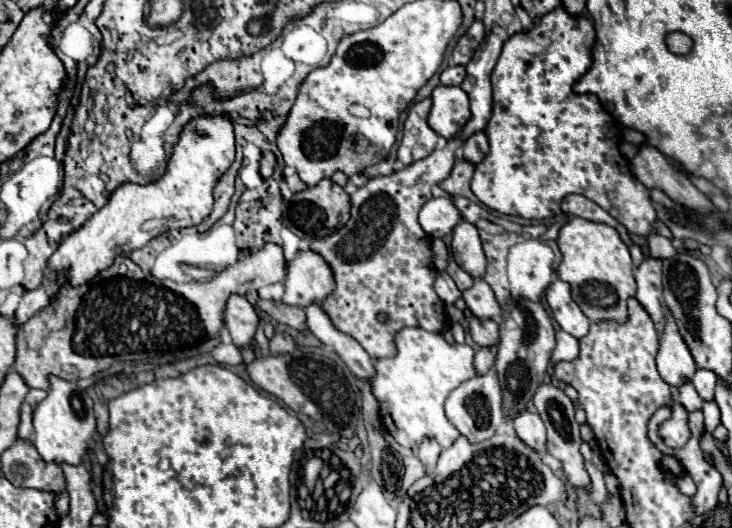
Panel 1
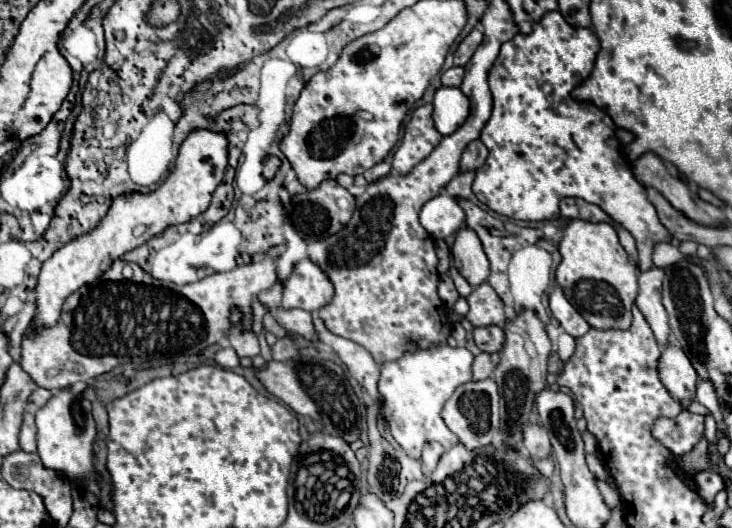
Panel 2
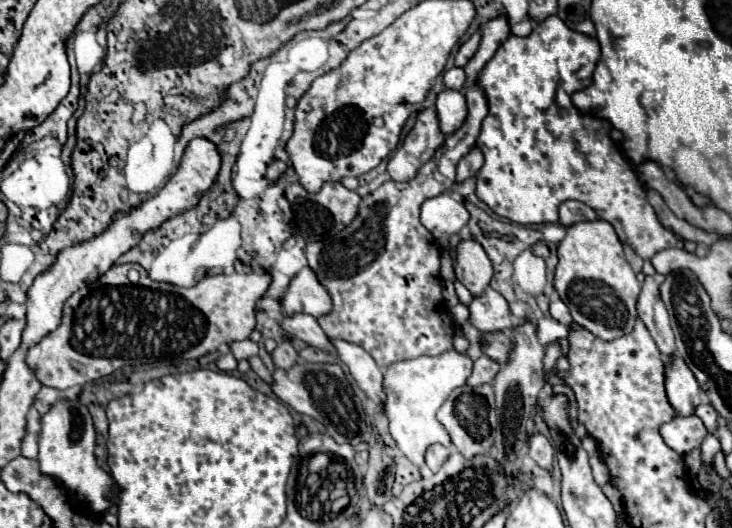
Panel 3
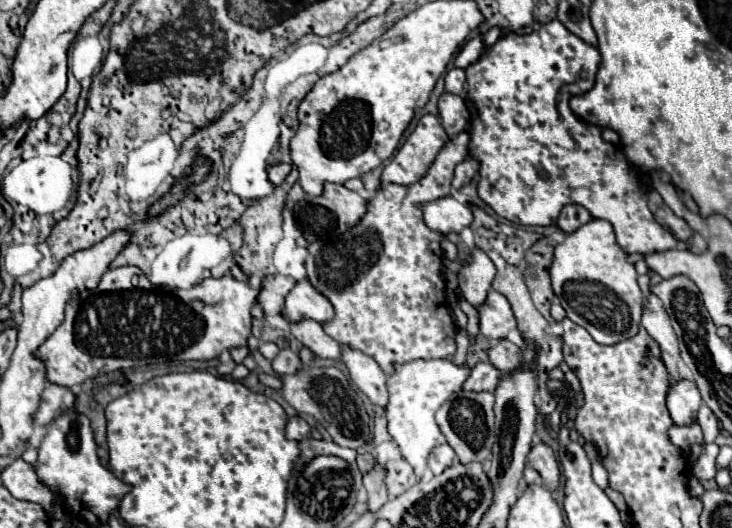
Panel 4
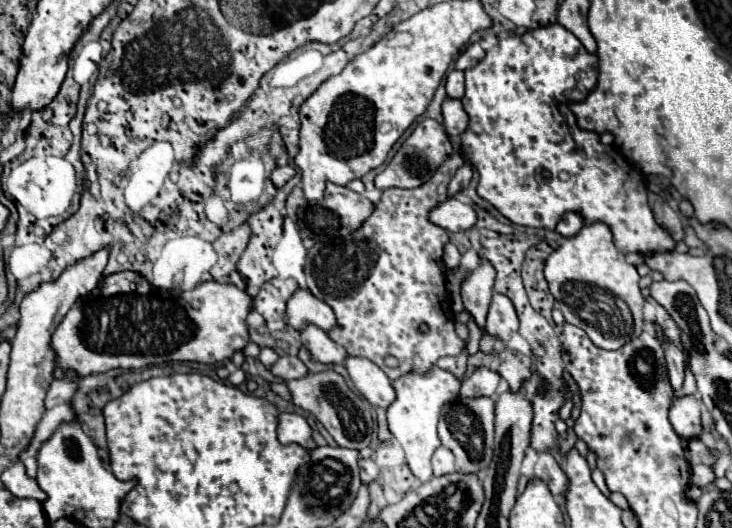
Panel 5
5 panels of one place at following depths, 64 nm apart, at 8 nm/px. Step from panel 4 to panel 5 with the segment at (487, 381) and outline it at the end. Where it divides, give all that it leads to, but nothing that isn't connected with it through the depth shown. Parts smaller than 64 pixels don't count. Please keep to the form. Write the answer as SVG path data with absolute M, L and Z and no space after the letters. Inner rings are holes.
M478 368L470 378L462 382L460 398L480 398L480 396L492 396L496 392L496 386L500 382L500 376L488 368Z

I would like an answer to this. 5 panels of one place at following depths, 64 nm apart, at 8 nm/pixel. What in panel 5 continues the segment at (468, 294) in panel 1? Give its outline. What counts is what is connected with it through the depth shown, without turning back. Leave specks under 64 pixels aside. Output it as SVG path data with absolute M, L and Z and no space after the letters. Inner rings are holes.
M494 294L488 320L486 320L488 334L500 336L500 340L508 342L514 332L518 332L518 314L512 300L504 294Z

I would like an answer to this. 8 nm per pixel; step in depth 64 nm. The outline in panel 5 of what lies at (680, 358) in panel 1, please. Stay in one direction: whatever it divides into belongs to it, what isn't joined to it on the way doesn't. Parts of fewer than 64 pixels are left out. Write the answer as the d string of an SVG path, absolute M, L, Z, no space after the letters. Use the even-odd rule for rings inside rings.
M684 396L684 398L674 400L674 406L670 408L672 428L686 442L702 436L700 406L702 402L696 396Z

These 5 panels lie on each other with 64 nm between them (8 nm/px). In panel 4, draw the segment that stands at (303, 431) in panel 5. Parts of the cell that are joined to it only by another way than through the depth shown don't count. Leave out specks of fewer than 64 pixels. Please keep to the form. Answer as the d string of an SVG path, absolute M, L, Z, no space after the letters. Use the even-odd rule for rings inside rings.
M288 416L284 436L286 436L288 440L296 440L296 442L306 440L306 438L310 438L310 426L308 426L308 422L306 422L304 418L300 418L300 416Z

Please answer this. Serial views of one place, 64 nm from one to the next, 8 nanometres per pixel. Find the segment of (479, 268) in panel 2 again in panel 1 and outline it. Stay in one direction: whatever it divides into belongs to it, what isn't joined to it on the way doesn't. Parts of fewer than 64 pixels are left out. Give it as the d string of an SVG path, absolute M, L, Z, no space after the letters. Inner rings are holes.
M462 220L454 228L452 258L472 278L482 278L486 274L486 256L482 252L480 236L478 236L476 228L472 224L468 224L466 220Z

